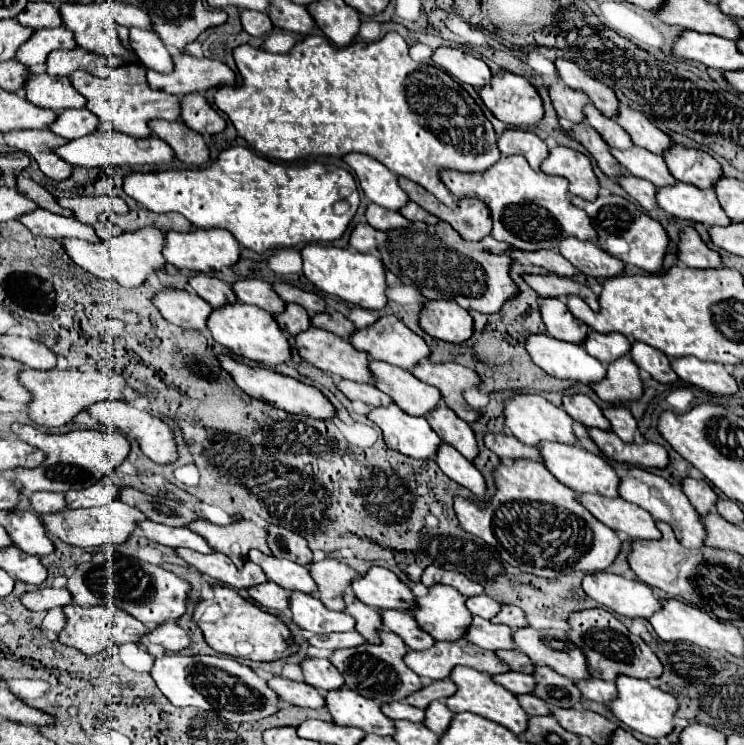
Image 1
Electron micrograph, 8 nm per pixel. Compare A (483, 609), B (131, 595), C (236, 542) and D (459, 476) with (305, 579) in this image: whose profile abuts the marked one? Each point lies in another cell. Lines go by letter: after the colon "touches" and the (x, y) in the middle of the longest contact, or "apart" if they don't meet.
A: apart
B: apart
C: touches (259, 550)
D: apart

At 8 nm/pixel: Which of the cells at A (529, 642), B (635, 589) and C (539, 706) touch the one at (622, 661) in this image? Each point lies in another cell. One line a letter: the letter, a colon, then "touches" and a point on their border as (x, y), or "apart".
A: touches (583, 652)
B: touches (606, 608)
C: apart

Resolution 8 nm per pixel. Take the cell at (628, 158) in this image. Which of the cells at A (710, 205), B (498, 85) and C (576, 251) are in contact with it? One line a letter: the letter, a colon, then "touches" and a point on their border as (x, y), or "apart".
A: touches (667, 185)
B: apart
C: apart

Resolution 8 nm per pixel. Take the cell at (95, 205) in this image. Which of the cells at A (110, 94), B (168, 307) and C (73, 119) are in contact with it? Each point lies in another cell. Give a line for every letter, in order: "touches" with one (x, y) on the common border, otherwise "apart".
A: apart
B: apart
C: apart

